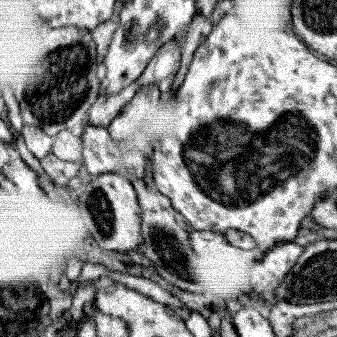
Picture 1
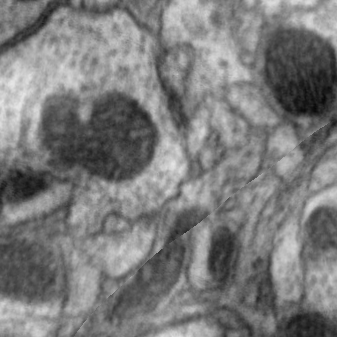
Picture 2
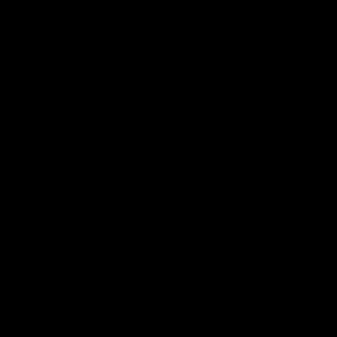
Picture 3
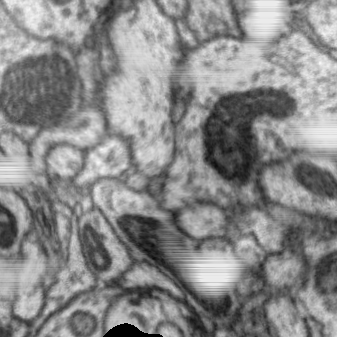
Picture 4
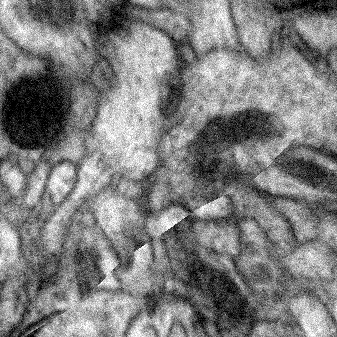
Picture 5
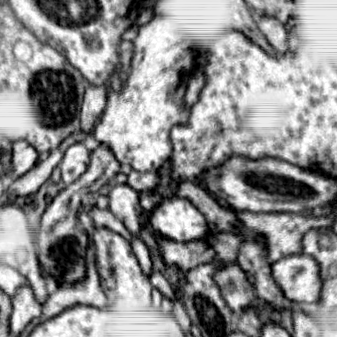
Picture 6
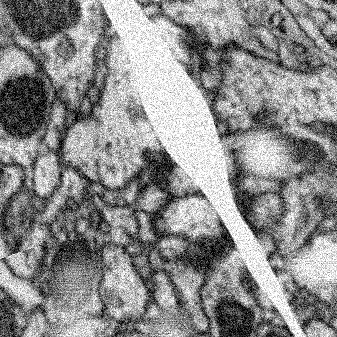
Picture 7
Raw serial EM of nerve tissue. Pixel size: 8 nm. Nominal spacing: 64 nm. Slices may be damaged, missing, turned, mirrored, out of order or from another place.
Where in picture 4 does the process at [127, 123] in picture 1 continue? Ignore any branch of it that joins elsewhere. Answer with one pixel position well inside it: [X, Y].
[106, 161]

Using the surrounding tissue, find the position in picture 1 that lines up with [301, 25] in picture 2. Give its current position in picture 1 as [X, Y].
[60, 46]

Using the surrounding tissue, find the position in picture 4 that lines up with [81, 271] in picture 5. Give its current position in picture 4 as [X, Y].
[87, 252]

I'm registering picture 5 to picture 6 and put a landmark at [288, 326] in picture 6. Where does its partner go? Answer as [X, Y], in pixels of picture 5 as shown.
[327, 307]

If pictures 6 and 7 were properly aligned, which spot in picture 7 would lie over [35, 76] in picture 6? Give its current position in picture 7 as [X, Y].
[5, 80]

